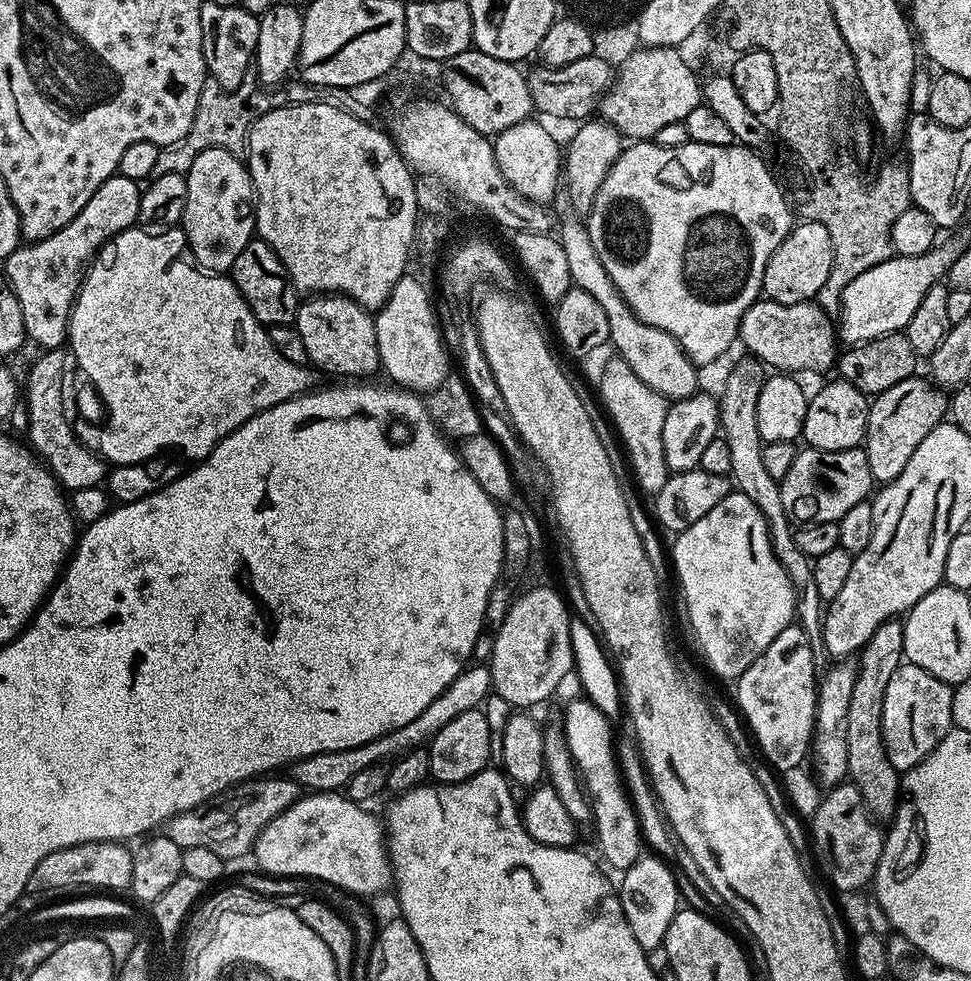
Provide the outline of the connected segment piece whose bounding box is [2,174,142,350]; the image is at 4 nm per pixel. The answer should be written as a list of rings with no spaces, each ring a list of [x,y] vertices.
[[[119,174],[112,176],[106,182],[102,182],[102,186],[98,186],[94,198],[90,198],[90,202],[86,202],[86,206],[82,206],[80,213],[66,226],[62,226],[62,230],[50,234],[45,240],[25,243],[13,250],[7,260],[3,261],[2,268],[5,272],[3,275],[7,279],[9,288],[18,298],[24,319],[24,330],[31,343],[33,340],[34,343],[41,344],[41,349],[44,350],[56,350],[61,347],[60,339],[62,341],[65,339],[72,305],[76,303],[76,293],[80,291],[80,286],[84,282],[86,269],[106,241],[137,223],[141,191],[141,185],[137,181]]]

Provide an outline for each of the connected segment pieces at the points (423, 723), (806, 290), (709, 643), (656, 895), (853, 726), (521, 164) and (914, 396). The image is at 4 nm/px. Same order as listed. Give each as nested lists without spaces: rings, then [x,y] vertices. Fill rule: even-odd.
[[[474,664],[464,669],[459,678],[457,678],[446,691],[434,700],[426,710],[414,720],[397,731],[388,732],[380,739],[374,742],[363,744],[360,747],[354,747],[350,750],[327,752],[326,754],[312,755],[308,759],[299,761],[296,766],[296,779],[299,783],[312,792],[330,792],[339,791],[356,776],[358,772],[365,771],[370,767],[379,765],[380,761],[398,758],[405,752],[412,749],[423,747],[433,736],[441,732],[446,725],[453,721],[458,714],[465,713],[466,710],[481,707],[485,699],[492,690],[492,671],[486,664]]]
[[[810,220],[797,223],[766,262],[763,295],[779,304],[803,304],[811,301],[826,284],[831,264],[832,246],[826,227]]]
[[[732,490],[729,491],[726,498],[722,498],[722,502],[718,502],[718,506],[714,506],[714,510],[710,510],[710,514],[702,514],[702,518],[698,518],[698,522],[689,524],[673,540],[676,541],[670,544],[670,564],[676,567],[676,576],[680,579],[680,592],[684,595],[684,608],[688,611],[688,624],[692,627],[693,634],[696,635],[696,644],[700,647],[700,652],[704,655],[704,660],[714,675],[721,676],[722,679],[729,680],[729,682],[735,682],[762,655],[766,646],[770,646],[770,642],[774,642],[774,638],[778,638],[778,634],[782,634],[782,630],[786,630],[786,626],[793,623],[796,614],[794,586],[790,582],[786,570],[782,570],[782,566],[776,561],[772,543],[768,537],[768,524],[764,520],[764,515],[758,510],[758,506],[754,506],[754,502],[750,502],[750,498],[746,498],[746,494]]]
[[[641,855],[629,868],[623,869],[624,881],[618,884],[620,905],[626,914],[626,922],[630,922],[634,938],[638,938],[638,942],[646,950],[659,949],[663,945],[666,930],[682,904],[680,892],[676,889],[676,880],[663,863],[667,864],[659,855]]]
[[[899,619],[887,620],[869,638],[859,653],[860,664],[856,668],[854,690],[850,690],[850,710],[846,722],[846,754],[848,755],[847,775],[859,789],[864,804],[873,817],[891,817],[902,792],[899,769],[890,762],[882,738],[882,702],[886,698],[886,685],[890,674],[900,667],[904,655],[904,625]]]
[[[529,118],[498,133],[494,140],[496,161],[509,188],[518,190],[518,194],[536,204],[547,205],[556,187],[562,184],[562,148],[542,125],[534,121]]]
[[[908,377],[890,389],[877,393],[869,405],[863,449],[875,483],[891,483],[906,468],[918,443],[926,438],[934,426],[943,421],[947,413],[947,397],[929,383],[926,385],[917,378]]]

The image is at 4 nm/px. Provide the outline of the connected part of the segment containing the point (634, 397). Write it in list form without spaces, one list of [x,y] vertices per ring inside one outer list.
[[[612,358],[600,376],[598,396],[611,421],[616,425],[622,447],[634,473],[635,483],[641,493],[655,494],[666,486],[670,469],[662,450],[662,422],[666,418],[669,405],[663,396],[650,390],[624,360]]]

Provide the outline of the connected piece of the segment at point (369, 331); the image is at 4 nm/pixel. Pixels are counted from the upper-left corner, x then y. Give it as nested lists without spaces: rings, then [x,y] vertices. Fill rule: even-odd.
[[[316,294],[305,299],[296,311],[294,327],[302,334],[309,361],[317,364],[324,372],[333,372],[336,378],[368,378],[375,368],[381,367],[376,341],[376,321],[373,313],[364,308],[358,301],[343,294]]]

